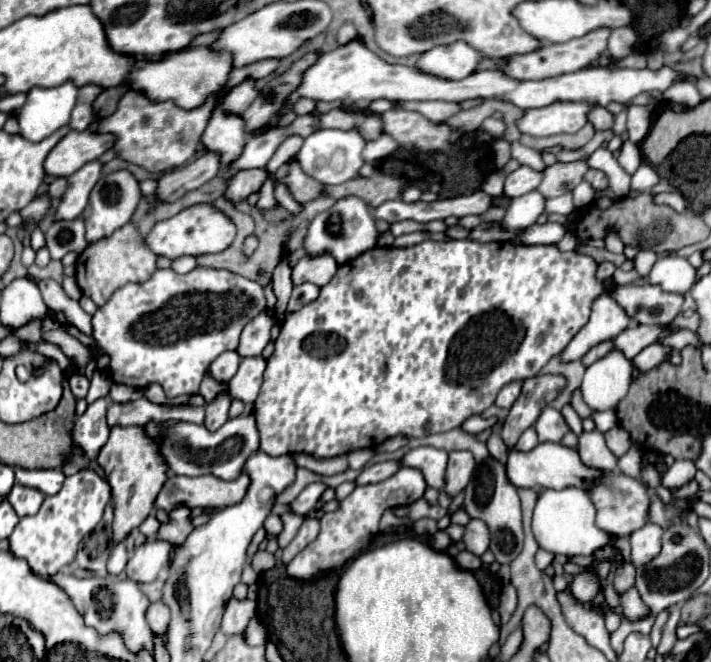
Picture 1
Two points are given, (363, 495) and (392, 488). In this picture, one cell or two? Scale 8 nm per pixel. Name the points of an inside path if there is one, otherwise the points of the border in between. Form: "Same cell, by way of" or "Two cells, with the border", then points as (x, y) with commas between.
Same cell, by way of (376, 500)

